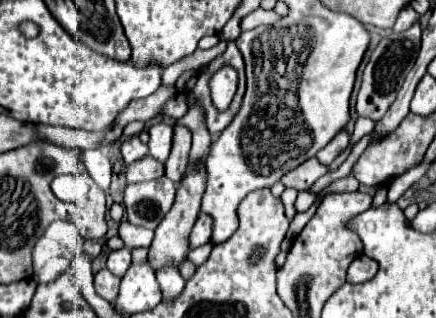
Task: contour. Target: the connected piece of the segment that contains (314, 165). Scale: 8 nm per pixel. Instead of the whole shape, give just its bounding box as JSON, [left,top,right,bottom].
[282,158,328,190]

